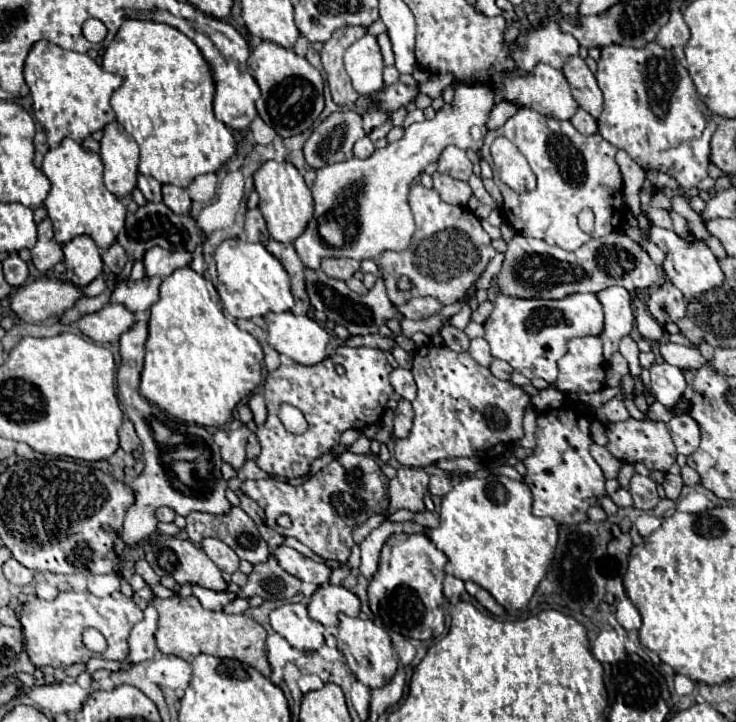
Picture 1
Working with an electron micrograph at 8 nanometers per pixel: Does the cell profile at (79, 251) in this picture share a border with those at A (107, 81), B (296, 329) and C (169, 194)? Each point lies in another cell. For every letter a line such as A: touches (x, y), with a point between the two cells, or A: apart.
A: apart
B: apart
C: apart

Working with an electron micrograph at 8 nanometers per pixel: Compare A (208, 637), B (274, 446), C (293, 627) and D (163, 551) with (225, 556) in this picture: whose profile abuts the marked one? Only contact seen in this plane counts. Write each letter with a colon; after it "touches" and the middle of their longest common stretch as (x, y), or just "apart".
A: apart
B: apart
C: apart
D: touches (210, 559)

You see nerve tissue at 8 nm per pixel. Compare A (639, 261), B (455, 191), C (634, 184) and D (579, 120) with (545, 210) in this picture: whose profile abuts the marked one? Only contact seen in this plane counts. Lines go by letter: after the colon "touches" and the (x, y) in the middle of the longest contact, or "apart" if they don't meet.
A: touches (557, 245)
B: apart
C: touches (622, 179)
D: touches (579, 131)

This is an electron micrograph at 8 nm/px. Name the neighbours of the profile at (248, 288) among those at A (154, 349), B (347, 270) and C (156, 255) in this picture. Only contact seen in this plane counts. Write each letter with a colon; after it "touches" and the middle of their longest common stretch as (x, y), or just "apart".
A: touches (221, 304)
B: apart
C: apart

